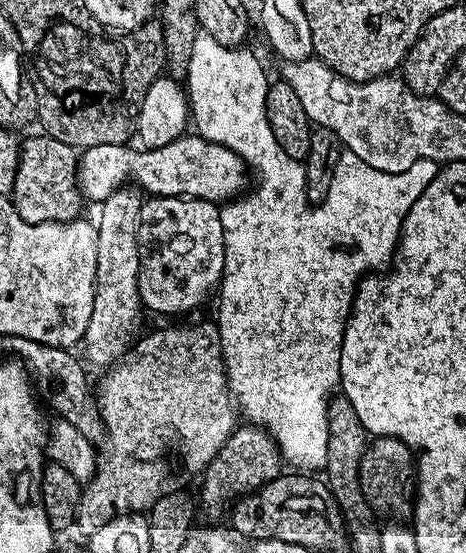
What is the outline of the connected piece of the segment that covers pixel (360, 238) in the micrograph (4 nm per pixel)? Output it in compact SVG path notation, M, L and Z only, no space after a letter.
M199 33L191 45L191 57L187 68L189 85L187 84L188 107L191 112L192 122L197 122L196 134L201 135L209 142L217 142L227 149L233 150L244 162L250 172L257 174L257 188L254 191L246 190L240 197L226 202L220 208L223 221L223 241L225 242L225 260L223 261L223 273L219 284L221 296L217 299L217 316L215 322L221 338L221 356L225 362L225 376L229 382L229 390L239 408L240 414L245 415L250 424L261 427L269 432L281 451L281 458L290 468L300 469L305 473L317 473L322 470L327 461L327 409L331 396L341 385L341 355L342 337L345 332L345 321L349 318L349 311L353 306L353 295L359 280L370 274L377 273L390 266L391 260L397 250L397 241L401 233L402 221L411 209L411 205L427 189L429 182L437 176L438 164L431 159L416 159L407 169L399 173L385 173L383 170L375 170L347 150L340 152L340 157L333 169L327 193L318 207L309 204L309 195L305 192L305 166L306 164L295 157L287 157L279 141L275 141L275 133L271 133L271 125L267 121L265 102L267 101L267 89L270 76L265 76L261 63L246 49L219 45L215 37Z

